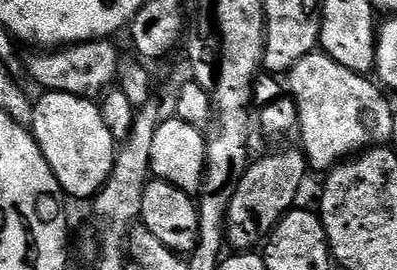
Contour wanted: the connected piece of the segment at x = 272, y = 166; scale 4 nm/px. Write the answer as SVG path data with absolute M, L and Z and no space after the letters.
M298 146L295 147L289 148L288 151L279 151L276 155L267 155L256 163L254 160L248 166L229 201L225 234L228 248L239 253L258 248L261 240L270 236L284 215L296 206L295 198L303 187L303 178L306 177L307 171L309 172L309 164L306 154Z

